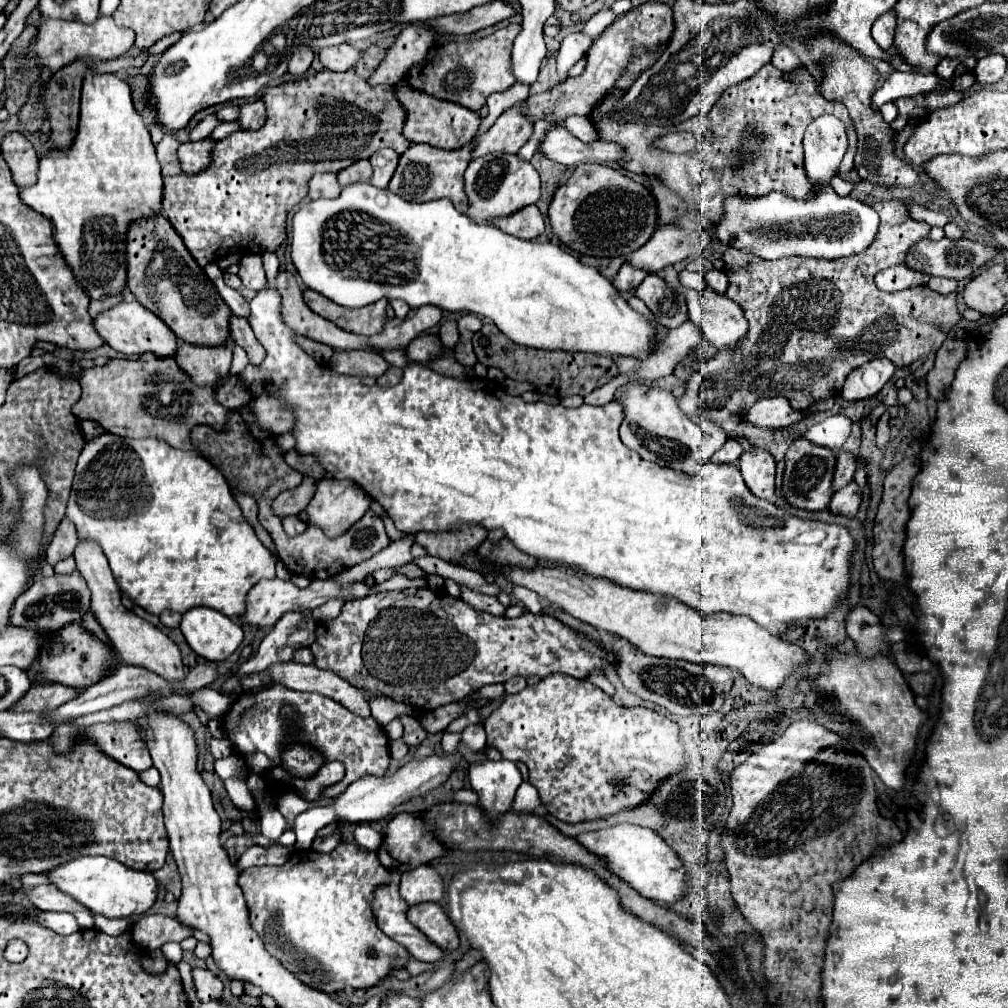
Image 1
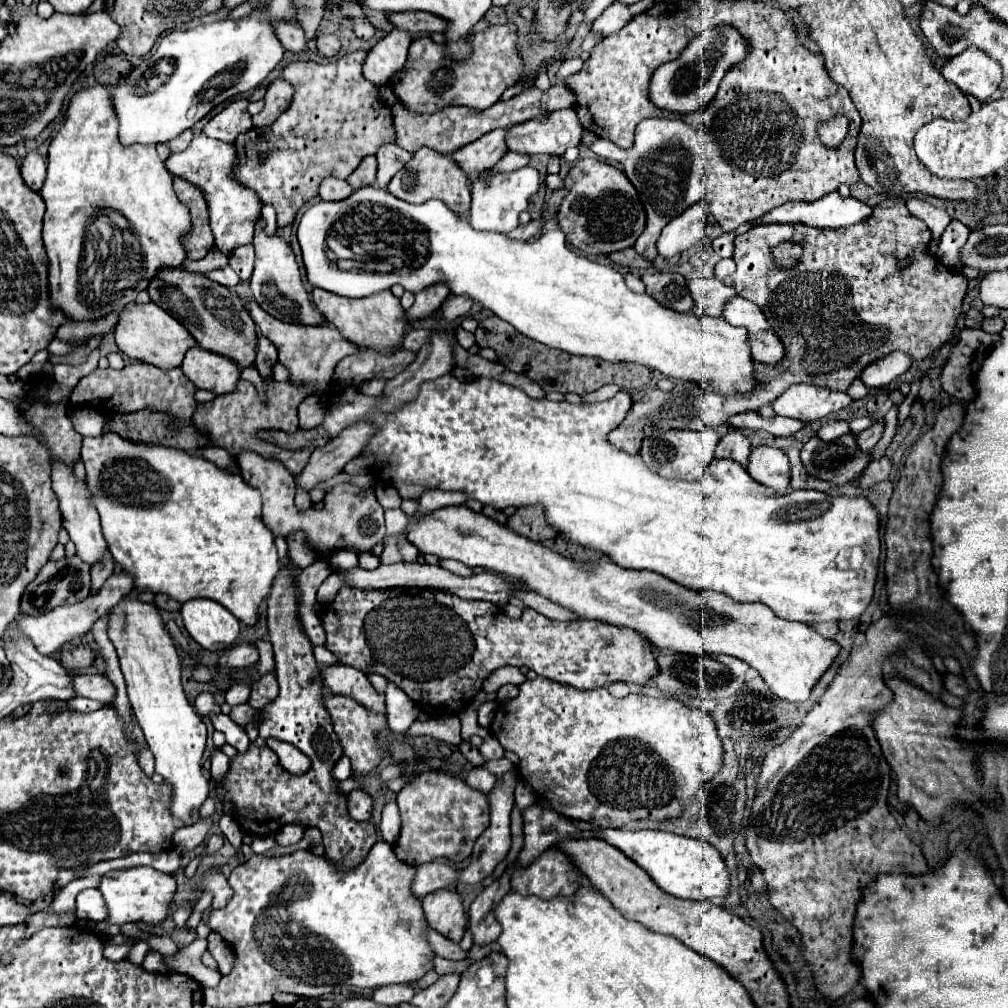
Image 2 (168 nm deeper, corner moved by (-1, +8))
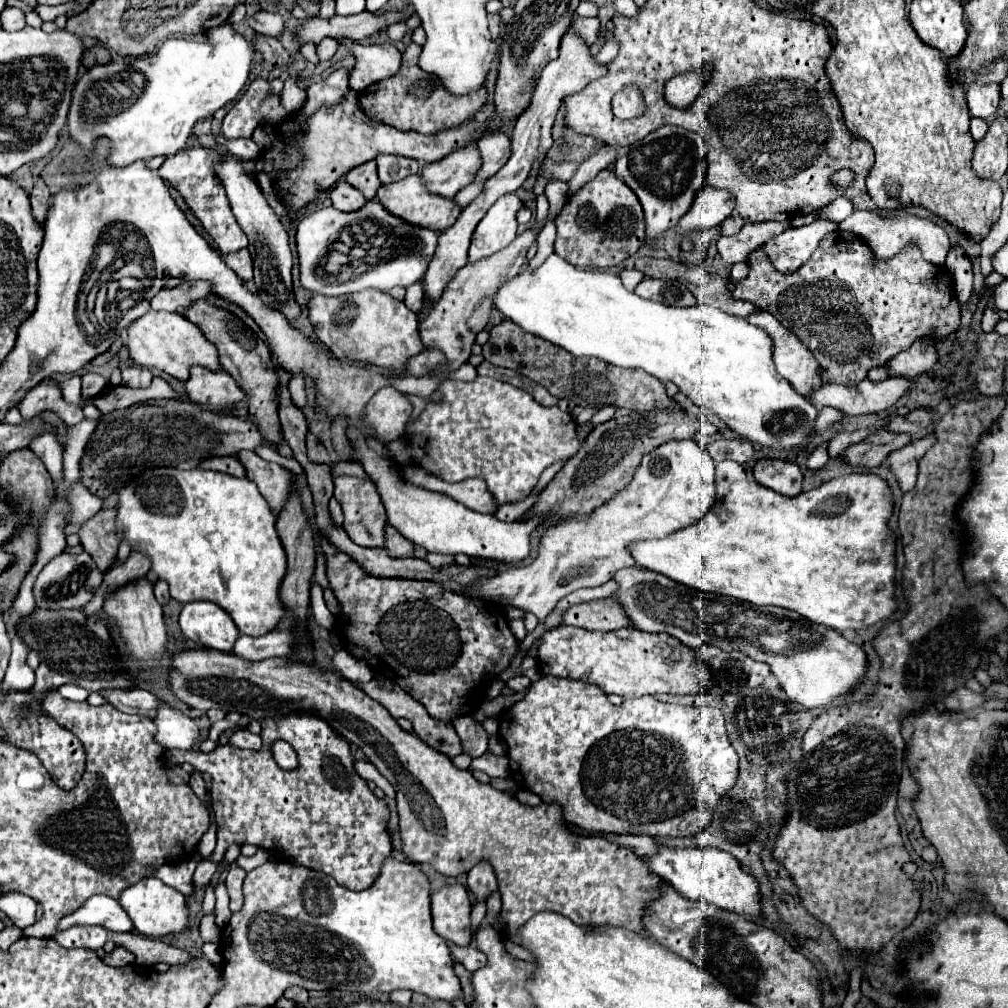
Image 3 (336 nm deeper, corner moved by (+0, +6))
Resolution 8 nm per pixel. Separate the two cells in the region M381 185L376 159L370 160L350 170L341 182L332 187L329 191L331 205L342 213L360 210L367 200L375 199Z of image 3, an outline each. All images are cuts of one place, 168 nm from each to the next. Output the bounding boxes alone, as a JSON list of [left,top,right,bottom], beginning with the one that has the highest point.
[[345,159,382,200],[329,180,367,213]]

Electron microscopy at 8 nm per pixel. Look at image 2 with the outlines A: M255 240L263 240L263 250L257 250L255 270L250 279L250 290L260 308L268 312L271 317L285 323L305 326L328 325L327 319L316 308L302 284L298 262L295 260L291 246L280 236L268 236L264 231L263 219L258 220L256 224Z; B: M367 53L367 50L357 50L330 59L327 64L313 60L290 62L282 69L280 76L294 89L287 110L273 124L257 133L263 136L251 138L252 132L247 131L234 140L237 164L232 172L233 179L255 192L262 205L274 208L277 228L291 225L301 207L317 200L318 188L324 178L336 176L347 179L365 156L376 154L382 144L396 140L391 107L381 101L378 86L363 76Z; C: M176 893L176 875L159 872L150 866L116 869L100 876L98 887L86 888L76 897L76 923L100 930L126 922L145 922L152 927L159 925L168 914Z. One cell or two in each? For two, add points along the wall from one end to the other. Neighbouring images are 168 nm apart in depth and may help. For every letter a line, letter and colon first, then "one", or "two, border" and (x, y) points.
A: one
B: one
C: two, border (97, 887), (104, 899), (106, 917), (98, 922), (91, 921), (87, 924)

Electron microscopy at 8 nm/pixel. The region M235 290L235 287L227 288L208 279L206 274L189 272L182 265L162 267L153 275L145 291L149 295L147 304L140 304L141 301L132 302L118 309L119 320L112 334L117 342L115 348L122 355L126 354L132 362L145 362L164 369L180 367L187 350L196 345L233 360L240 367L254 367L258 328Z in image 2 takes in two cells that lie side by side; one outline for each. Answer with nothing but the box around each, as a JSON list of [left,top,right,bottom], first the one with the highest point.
[[147,265,258,367],[112,299,196,369]]

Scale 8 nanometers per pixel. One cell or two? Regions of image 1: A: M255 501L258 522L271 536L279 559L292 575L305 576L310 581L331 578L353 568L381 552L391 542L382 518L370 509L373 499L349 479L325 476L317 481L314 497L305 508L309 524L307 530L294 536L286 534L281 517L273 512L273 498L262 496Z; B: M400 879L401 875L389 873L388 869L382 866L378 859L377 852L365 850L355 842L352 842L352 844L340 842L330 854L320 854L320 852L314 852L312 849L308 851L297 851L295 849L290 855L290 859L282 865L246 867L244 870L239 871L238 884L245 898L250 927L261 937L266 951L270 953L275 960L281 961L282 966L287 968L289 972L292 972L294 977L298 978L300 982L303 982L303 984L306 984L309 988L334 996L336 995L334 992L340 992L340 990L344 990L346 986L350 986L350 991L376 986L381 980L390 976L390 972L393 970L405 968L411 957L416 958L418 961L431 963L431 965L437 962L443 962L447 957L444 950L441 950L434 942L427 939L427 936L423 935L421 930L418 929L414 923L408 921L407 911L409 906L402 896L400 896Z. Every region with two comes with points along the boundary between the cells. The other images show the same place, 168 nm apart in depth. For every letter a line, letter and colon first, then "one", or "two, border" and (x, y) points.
A: two, border (369, 509), (344, 531), (335, 536), (327, 535), (316, 524), (309, 525)
B: two, border (391, 873), (390, 882), (374, 892), (371, 902), (373, 916), (377, 925), (411, 956)

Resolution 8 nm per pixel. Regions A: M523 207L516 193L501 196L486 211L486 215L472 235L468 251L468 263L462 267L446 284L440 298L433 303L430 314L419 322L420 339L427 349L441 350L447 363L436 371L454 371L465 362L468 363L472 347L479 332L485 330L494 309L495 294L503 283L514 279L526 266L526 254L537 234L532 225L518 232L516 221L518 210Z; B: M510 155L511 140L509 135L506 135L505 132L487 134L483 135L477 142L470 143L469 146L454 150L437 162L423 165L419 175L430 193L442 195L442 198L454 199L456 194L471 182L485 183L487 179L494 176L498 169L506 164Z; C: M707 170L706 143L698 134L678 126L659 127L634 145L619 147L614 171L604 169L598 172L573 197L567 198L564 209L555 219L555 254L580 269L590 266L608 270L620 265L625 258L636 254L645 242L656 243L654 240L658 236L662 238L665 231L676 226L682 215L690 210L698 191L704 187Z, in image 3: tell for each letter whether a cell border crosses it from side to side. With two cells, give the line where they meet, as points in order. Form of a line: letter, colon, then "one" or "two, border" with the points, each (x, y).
A: two, border (518, 232), (506, 247), (488, 257), (468, 263)
B: two, border (475, 143), (479, 152), (480, 164), (476, 170), (474, 180)
C: two, border (614, 170), (614, 173), (631, 189), (641, 206), (644, 218), (644, 239), (646, 241)

